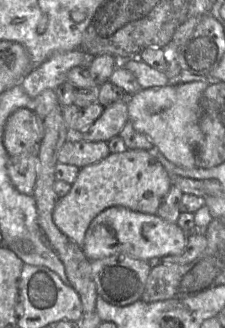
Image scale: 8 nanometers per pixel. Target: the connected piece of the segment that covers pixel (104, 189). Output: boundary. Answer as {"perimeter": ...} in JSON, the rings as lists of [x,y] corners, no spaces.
{"perimeter":[[[127,149],[122,153],[110,153],[103,160],[79,170],[70,191],[58,199],[53,211],[53,221],[63,234],[82,248],[85,234],[91,221],[107,208],[122,206],[135,212],[150,215],[156,214],[161,200],[167,195],[172,186],[171,178],[172,176],[156,157],[156,152],[142,149]]]}

